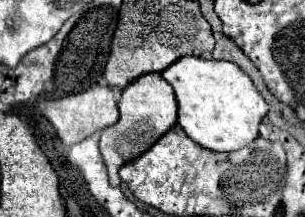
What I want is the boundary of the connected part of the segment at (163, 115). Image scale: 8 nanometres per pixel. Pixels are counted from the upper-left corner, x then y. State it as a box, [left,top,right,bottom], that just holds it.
[101,73,177,187]

